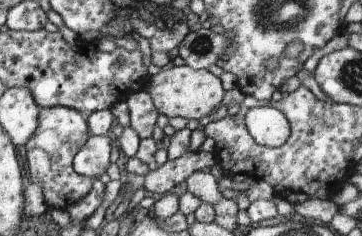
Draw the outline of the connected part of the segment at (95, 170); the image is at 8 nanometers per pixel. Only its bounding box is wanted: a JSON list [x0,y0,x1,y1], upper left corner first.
[73,135,113,178]

